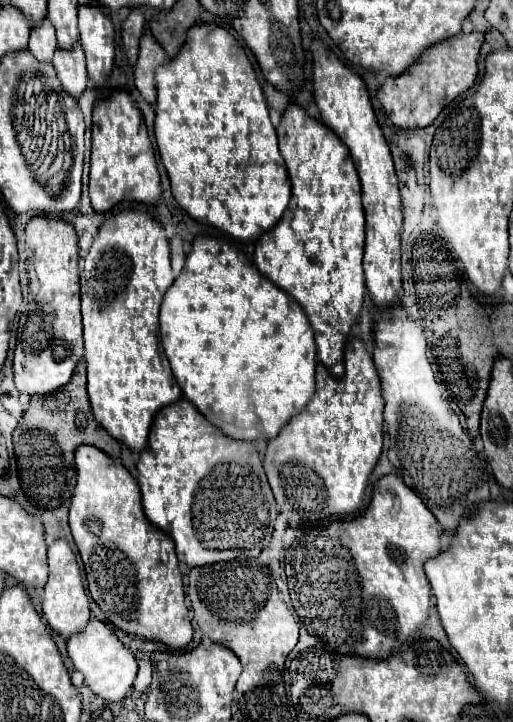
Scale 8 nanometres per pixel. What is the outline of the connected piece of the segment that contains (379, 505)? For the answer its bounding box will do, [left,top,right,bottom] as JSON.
[284,474,440,658]

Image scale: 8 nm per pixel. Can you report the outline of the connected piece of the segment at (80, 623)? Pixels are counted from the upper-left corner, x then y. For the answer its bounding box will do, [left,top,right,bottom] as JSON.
[42,538,90,638]

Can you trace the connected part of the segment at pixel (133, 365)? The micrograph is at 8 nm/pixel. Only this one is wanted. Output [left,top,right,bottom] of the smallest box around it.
[80,210,182,452]

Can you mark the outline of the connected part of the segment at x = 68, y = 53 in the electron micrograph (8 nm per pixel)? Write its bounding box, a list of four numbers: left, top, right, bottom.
[52,42,86,98]

